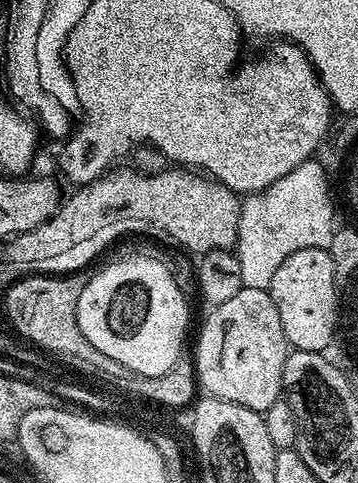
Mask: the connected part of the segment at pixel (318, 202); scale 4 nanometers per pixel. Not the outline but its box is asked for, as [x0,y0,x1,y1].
[237,159,337,291]

